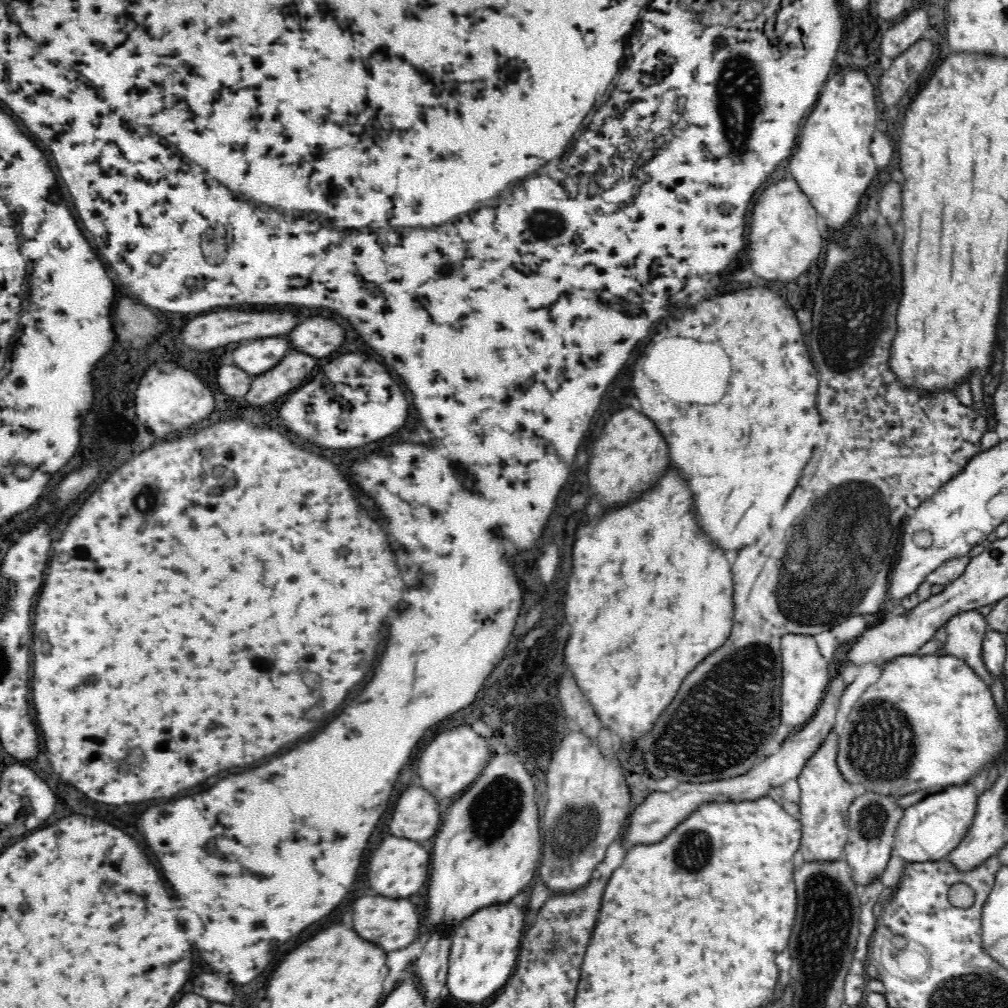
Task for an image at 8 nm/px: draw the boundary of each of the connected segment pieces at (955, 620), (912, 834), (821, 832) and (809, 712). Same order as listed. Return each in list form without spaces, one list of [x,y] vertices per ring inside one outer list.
[[[977,610],[968,611],[954,615],[944,628],[948,637],[938,656],[954,656],[966,662],[968,667],[988,684],[992,675],[986,669],[982,651],[982,641],[988,630],[987,620]]]
[[[972,784],[950,786],[946,792],[928,796],[904,809],[896,827],[895,849],[897,856],[909,863],[936,862],[944,859],[968,834],[978,803],[978,794]]]
[[[832,730],[822,740],[822,744],[816,748],[816,752],[806,761],[796,778],[798,785],[800,785],[799,812],[801,813],[800,822],[802,825],[800,850],[806,860],[838,860],[848,840],[847,810],[855,800],[855,794],[852,791],[851,783],[844,778],[837,765],[838,749],[838,734],[836,734],[836,730]]]
[[[783,634],[780,636],[782,655],[782,683],[781,683],[781,722],[787,726],[799,729],[812,719],[821,701],[824,699],[830,674],[830,662],[824,659],[817,647],[816,639],[808,634]]]

